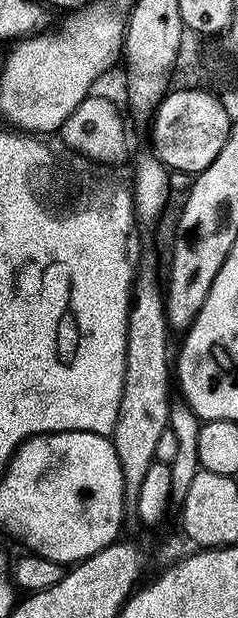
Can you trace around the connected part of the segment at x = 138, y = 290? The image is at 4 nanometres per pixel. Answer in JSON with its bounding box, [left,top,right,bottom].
[113,150,172,501]

